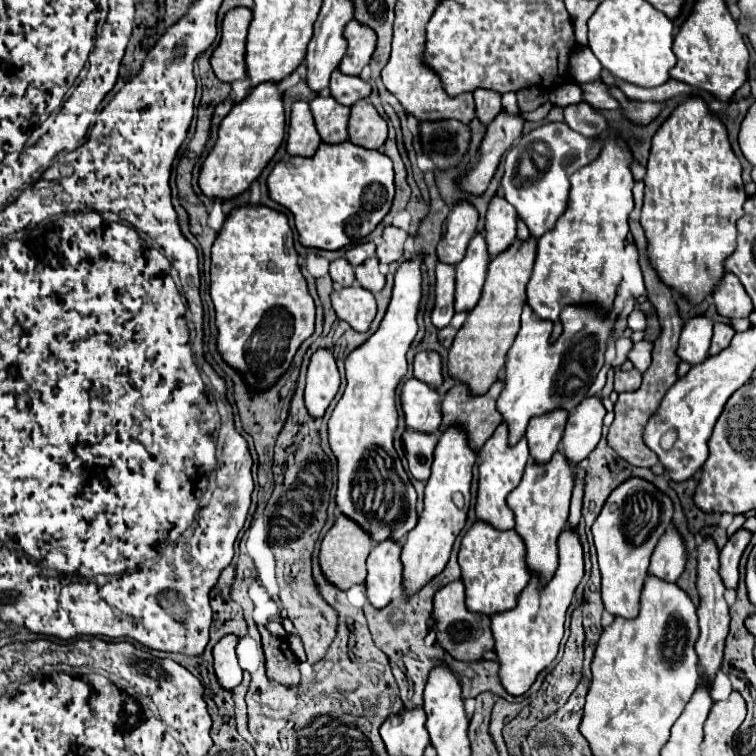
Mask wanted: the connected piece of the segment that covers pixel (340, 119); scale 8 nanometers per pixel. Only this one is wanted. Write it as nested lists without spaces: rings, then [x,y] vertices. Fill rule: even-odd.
[[[323,94],[315,96],[309,106],[315,120],[315,128],[323,142],[341,144],[347,140],[349,108],[337,104],[331,96],[323,96]]]

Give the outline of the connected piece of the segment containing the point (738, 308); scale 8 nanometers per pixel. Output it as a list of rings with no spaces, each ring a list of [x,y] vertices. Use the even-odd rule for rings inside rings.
[[[725,274],[725,280],[721,280],[721,286],[713,294],[713,302],[717,306],[717,312],[725,318],[747,318],[753,312],[753,304],[733,274]]]

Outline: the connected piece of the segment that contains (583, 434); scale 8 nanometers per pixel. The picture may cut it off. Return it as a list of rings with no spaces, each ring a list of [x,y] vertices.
[[[599,396],[585,398],[569,416],[561,440],[561,452],[571,466],[583,462],[601,440],[605,408]]]

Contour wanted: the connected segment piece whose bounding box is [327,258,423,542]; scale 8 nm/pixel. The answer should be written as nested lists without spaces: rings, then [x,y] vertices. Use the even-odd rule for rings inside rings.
[[[421,258],[415,262],[403,262],[395,274],[395,286],[393,286],[393,298],[391,304],[387,308],[385,318],[381,320],[381,326],[377,328],[377,332],[363,342],[359,348],[355,348],[347,360],[345,360],[345,372],[347,372],[347,388],[343,392],[341,402],[337,404],[337,408],[333,410],[331,418],[329,418],[329,448],[333,450],[335,458],[337,458],[337,508],[343,516],[353,518],[353,522],[361,524],[361,528],[369,530],[373,536],[373,542],[381,542],[381,540],[397,540],[403,542],[403,538],[409,534],[409,530],[415,528],[417,524],[417,492],[411,486],[409,476],[405,474],[405,470],[401,468],[401,462],[397,458],[397,452],[393,448],[393,432],[397,428],[397,408],[395,408],[395,388],[399,384],[399,380],[405,376],[407,372],[407,350],[411,346],[411,340],[417,334],[417,310],[419,310],[419,300],[421,300]],[[373,450],[383,450],[391,460],[391,468],[389,470],[373,470],[371,466],[375,464],[369,452]]]

